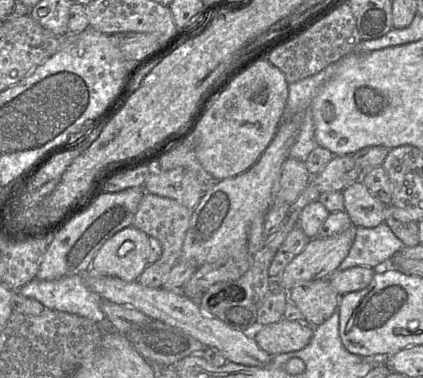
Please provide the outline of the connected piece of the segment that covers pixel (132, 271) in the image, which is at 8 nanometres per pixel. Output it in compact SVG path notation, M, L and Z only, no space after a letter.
M128 226L108 239L96 253L90 271L102 276L136 281L148 265L149 236Z

